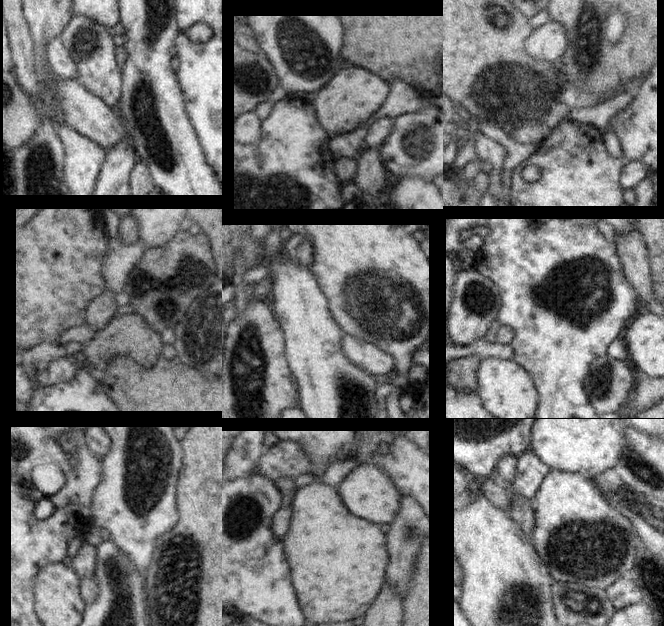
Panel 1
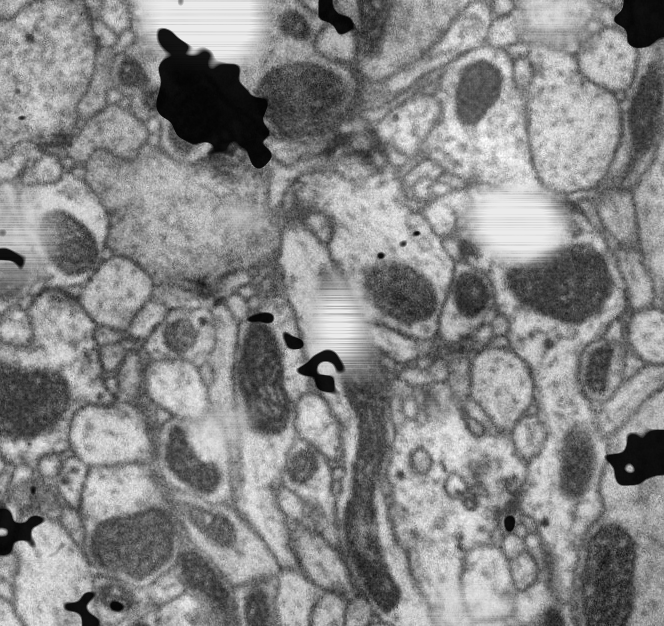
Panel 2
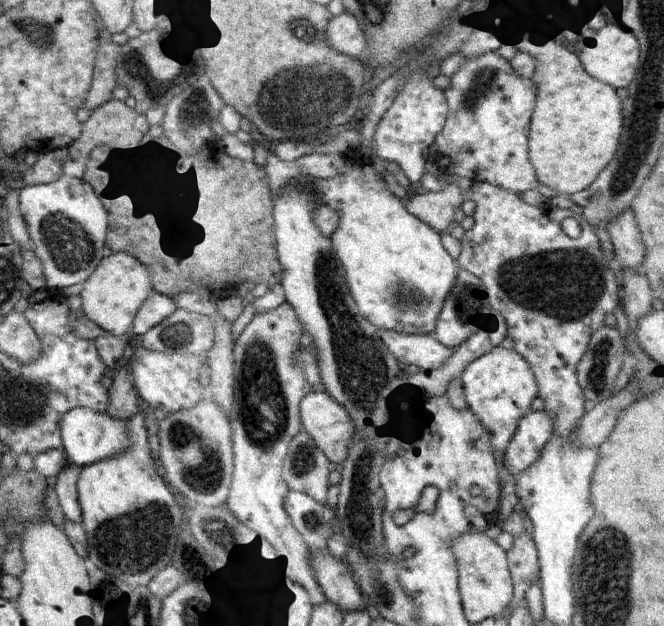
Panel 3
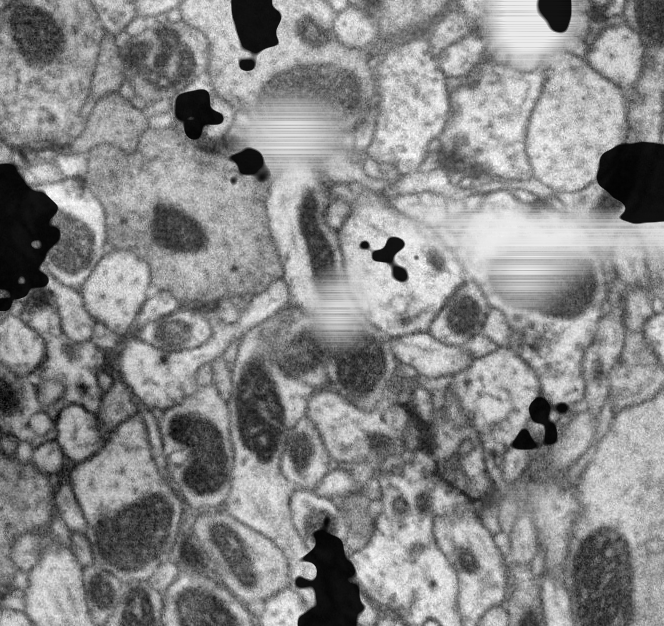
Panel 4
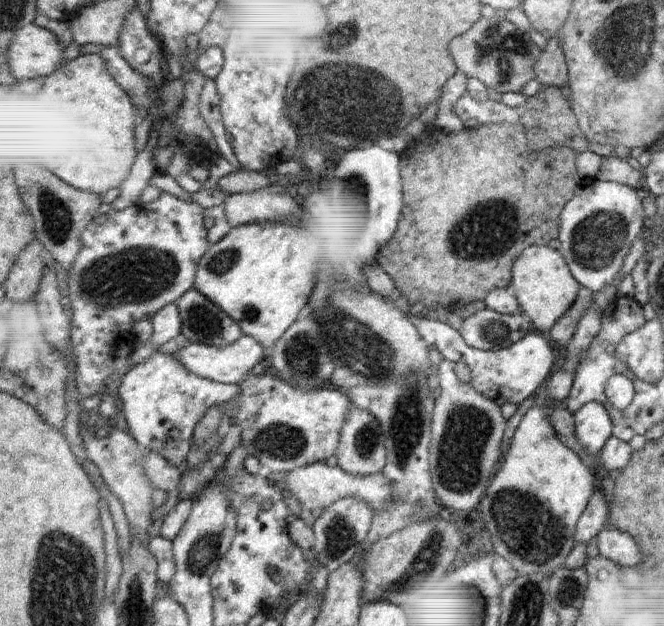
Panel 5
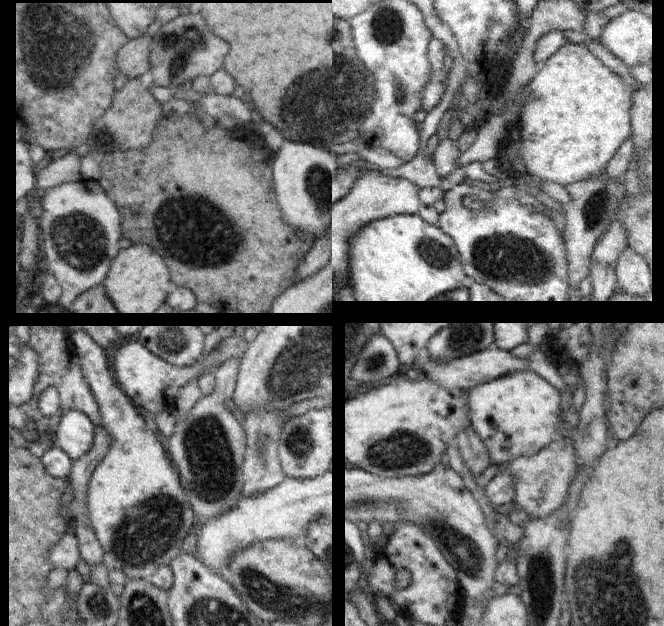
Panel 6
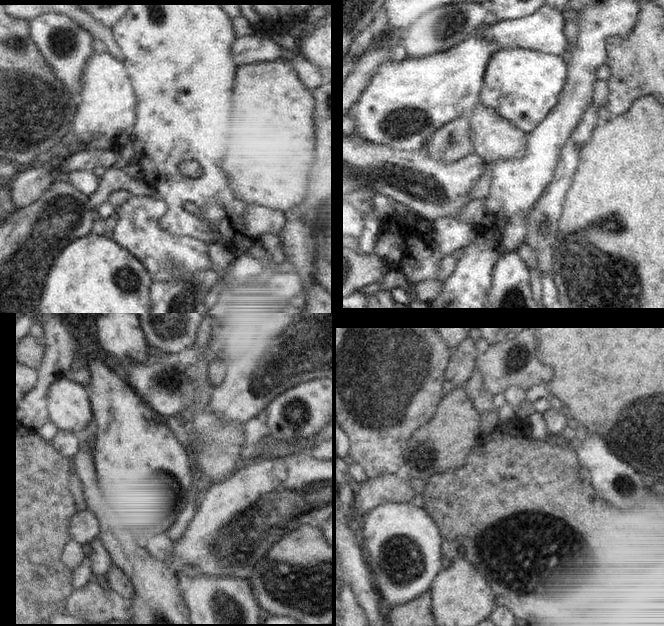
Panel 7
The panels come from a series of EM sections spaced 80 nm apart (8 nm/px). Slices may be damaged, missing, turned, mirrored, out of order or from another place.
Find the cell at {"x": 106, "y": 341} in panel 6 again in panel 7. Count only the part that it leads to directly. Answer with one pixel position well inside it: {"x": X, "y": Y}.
{"x": 414, "y": 622}

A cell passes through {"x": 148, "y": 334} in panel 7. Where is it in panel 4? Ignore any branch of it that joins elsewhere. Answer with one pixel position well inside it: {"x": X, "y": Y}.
{"x": 182, "y": 331}

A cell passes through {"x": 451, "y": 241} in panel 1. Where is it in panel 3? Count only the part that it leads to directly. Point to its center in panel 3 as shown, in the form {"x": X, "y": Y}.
{"x": 437, "y": 210}

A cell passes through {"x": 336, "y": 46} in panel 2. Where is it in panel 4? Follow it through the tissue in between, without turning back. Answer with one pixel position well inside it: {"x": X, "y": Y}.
{"x": 354, "y": 29}

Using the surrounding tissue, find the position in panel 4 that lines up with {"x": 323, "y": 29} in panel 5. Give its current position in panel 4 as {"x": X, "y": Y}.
{"x": 340, "y": 29}

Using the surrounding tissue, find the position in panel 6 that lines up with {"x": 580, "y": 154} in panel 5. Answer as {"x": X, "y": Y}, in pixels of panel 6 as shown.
{"x": 98, "y": 156}

